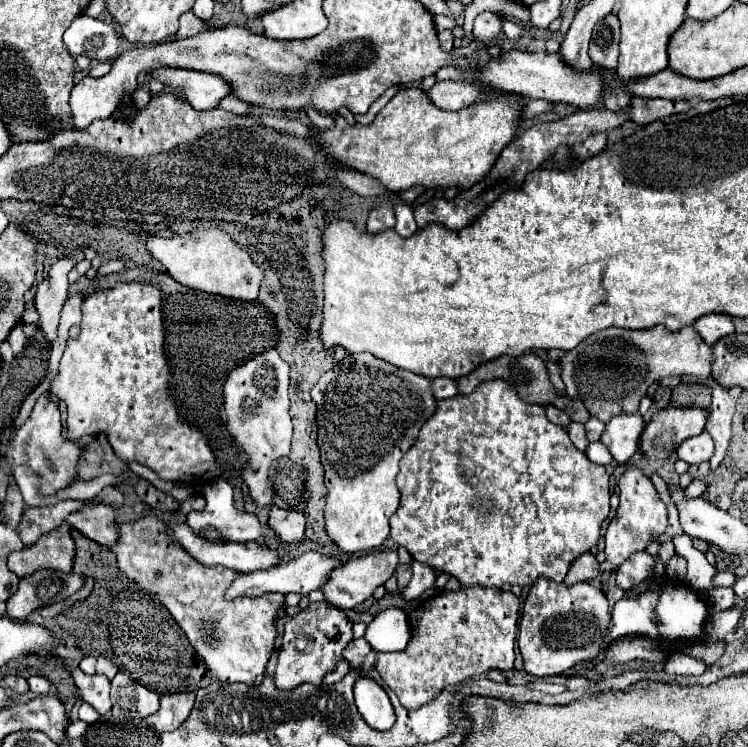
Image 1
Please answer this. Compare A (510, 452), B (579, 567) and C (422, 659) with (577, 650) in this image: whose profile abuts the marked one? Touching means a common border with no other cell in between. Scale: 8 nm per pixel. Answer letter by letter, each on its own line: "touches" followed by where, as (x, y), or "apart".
A: touches (556, 581)
B: touches (575, 583)
C: touches (517, 625)

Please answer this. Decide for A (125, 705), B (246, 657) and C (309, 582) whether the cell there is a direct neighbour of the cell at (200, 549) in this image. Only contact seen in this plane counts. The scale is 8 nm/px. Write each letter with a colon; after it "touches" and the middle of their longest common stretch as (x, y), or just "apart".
A: apart
B: touches (195, 557)
C: touches (260, 569)

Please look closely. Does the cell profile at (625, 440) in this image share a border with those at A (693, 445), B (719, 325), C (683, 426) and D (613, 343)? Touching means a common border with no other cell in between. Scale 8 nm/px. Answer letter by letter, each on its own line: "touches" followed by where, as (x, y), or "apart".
A: apart
B: apart
C: touches (640, 435)
D: touches (621, 413)

